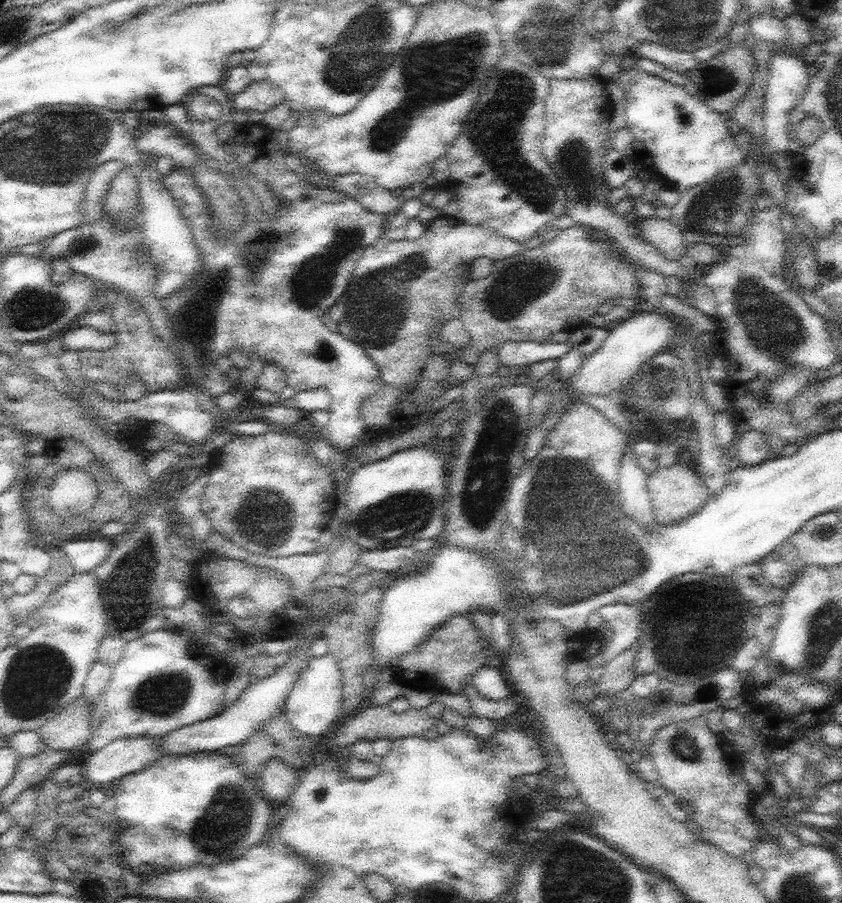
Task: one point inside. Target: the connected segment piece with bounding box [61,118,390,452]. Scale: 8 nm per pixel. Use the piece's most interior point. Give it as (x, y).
(268, 289)

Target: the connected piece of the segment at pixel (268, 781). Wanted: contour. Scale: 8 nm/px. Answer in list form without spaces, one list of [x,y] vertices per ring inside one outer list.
[[[277,759],[270,760],[266,768],[262,768],[260,776],[267,800],[286,803],[297,789],[300,775],[300,771],[292,766]]]

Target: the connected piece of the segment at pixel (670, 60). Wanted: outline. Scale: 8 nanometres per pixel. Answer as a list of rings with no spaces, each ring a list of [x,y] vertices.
[[[642,42],[642,44],[638,44],[637,56],[655,60],[666,66],[666,68],[687,74],[689,70],[692,70],[699,64],[698,59],[694,57],[692,52],[666,48],[666,46],[660,46],[656,42]]]

